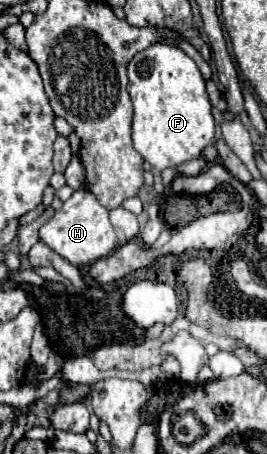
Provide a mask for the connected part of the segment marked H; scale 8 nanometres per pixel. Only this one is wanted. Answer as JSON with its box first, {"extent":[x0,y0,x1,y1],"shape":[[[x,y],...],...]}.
{"extent":[40,189,116,267],"shape":[[[86,189],[74,191],[74,195],[64,201],[62,209],[56,211],[54,217],[40,227],[40,239],[66,261],[78,267],[90,265],[116,249],[116,231],[108,219],[108,209],[102,207],[98,199]]]}

